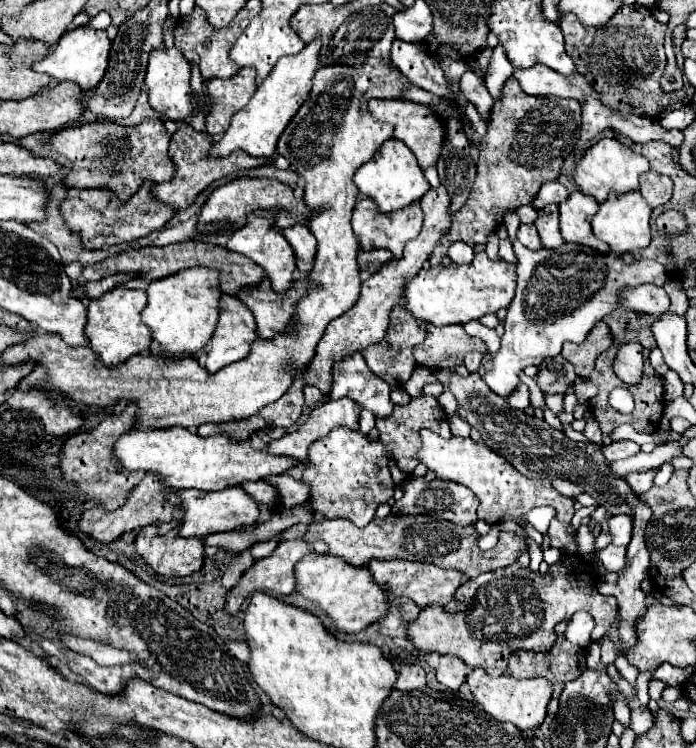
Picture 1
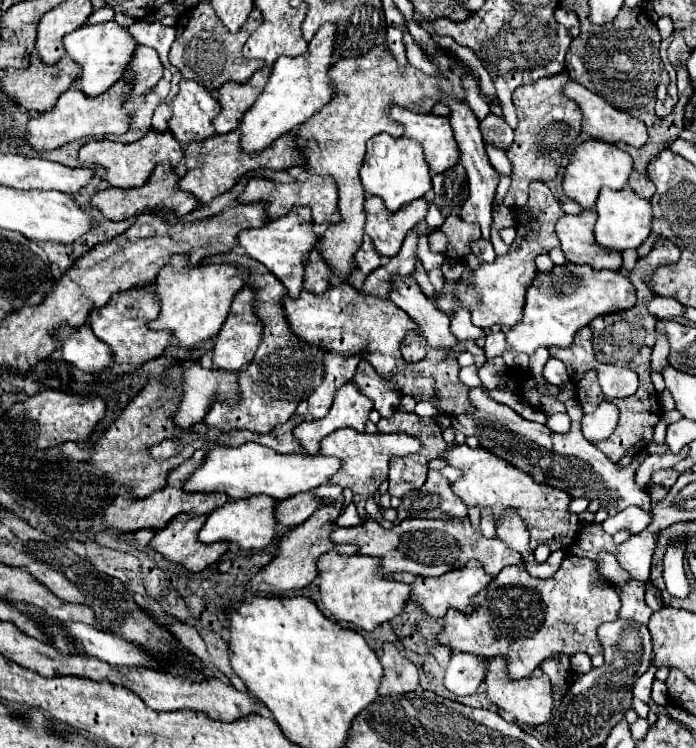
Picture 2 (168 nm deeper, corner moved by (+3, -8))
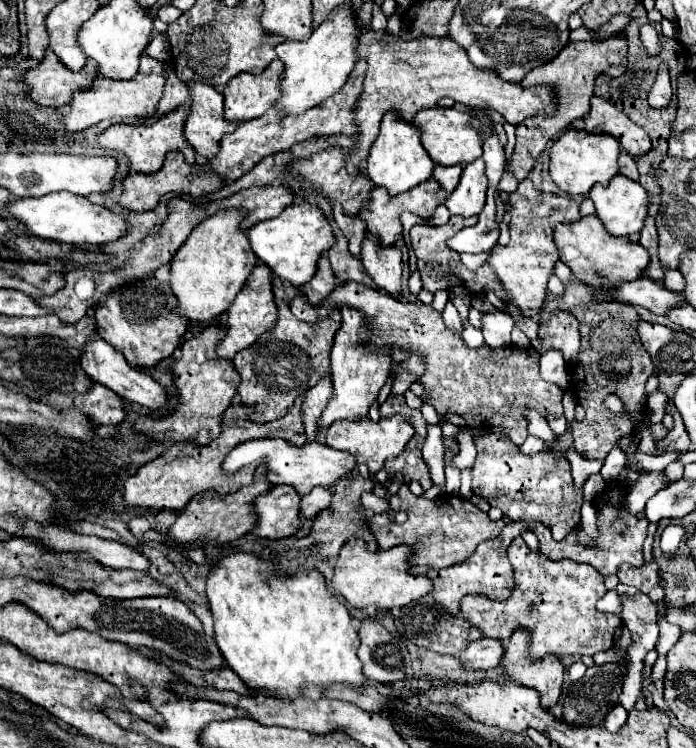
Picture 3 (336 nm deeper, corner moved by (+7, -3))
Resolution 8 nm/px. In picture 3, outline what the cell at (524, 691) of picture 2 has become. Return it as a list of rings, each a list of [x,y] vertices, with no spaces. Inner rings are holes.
[[[517,629],[505,643],[505,655],[501,661],[505,667],[505,677],[535,689],[541,695],[541,705],[549,709],[561,695],[565,667],[557,657],[543,657],[533,663],[527,657],[527,643],[529,639],[525,629]]]

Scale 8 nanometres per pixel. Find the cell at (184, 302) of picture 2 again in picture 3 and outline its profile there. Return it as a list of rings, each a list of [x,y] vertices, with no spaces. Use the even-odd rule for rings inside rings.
[[[237,209],[219,211],[213,217],[207,217],[179,251],[171,259],[171,291],[177,297],[175,313],[187,317],[189,321],[211,321],[225,313],[237,293],[243,289],[247,275],[253,271],[257,257],[247,241],[247,235],[239,229],[239,223],[245,219],[245,213]]]

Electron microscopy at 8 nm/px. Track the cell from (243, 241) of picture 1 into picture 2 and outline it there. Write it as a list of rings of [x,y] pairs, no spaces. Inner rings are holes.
[[[295,208],[291,214],[271,220],[261,228],[247,228],[239,234],[239,246],[257,262],[267,266],[289,290],[291,298],[299,298],[299,292],[303,288],[303,276],[305,276],[305,262],[307,254],[315,248],[317,234],[313,232],[313,218],[311,210],[307,208]]]

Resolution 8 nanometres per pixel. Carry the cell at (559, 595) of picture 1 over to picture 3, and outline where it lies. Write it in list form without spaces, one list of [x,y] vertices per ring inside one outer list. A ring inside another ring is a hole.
[[[521,537],[511,541],[507,557],[515,573],[515,587],[507,599],[489,601],[479,595],[467,595],[461,601],[463,619],[479,629],[483,637],[505,641],[515,629],[527,629],[531,659],[543,659],[547,655],[595,655],[613,645],[613,631],[621,625],[621,619],[595,609],[595,603],[607,593],[603,575],[595,567],[571,559],[553,561],[531,551]]]

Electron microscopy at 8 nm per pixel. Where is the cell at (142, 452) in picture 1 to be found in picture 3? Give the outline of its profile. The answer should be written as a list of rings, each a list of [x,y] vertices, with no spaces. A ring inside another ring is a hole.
[[[251,439],[241,443],[239,447],[231,449],[225,457],[221,469],[225,475],[233,475],[247,465],[263,461],[267,467],[267,481],[271,485],[291,485],[297,489],[299,495],[307,495],[313,487],[331,487],[339,477],[347,475],[355,467],[355,457],[345,451],[331,449],[321,443],[305,443],[303,447],[291,445],[283,439]]]

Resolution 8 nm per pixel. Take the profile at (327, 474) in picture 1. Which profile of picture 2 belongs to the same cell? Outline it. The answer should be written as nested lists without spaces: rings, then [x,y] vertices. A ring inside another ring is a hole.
[[[339,428],[335,432],[331,432],[323,442],[321,442],[321,454],[327,456],[337,456],[343,466],[339,468],[339,472],[335,472],[331,476],[333,484],[339,484],[343,488],[349,488],[355,496],[355,504],[357,504],[357,512],[361,518],[367,516],[365,512],[365,500],[369,496],[373,496],[377,492],[377,488],[387,480],[387,470],[389,470],[389,460],[393,456],[403,456],[403,454],[413,454],[421,448],[419,438],[409,436],[409,434],[367,434],[367,432],[357,432],[351,428]]]

